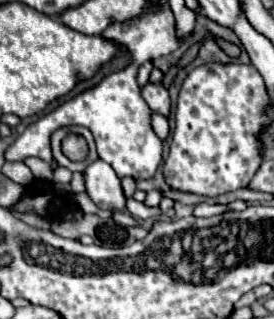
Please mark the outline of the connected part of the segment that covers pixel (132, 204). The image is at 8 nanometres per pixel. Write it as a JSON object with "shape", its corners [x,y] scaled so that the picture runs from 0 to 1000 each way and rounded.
{"shape":[[[485,621],[464,627],[456,652],[464,652],[464,665],[471,665],[478,677],[493,677],[493,683],[573,683],[573,677],[595,671],[580,652],[544,652],[544,646],[529,646],[522,633],[500,633],[500,627],[485,627]]]}

